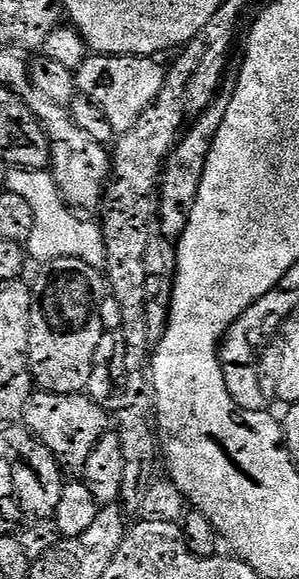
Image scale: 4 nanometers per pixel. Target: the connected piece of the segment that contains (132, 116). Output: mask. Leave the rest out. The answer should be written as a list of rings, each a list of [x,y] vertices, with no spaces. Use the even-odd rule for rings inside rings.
[[[97,54],[87,55],[87,60],[83,62],[74,72],[74,87],[77,95],[83,96],[92,102],[92,105],[98,106],[108,123],[112,126],[115,134],[121,134],[132,130],[136,122],[156,102],[160,90],[166,81],[167,69],[158,65],[159,61],[153,56],[99,56]]]

